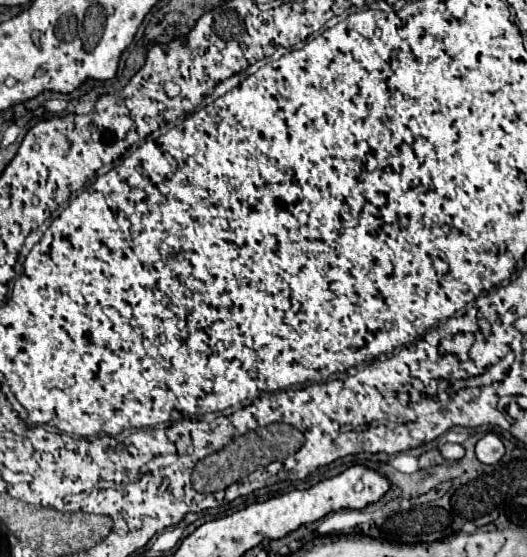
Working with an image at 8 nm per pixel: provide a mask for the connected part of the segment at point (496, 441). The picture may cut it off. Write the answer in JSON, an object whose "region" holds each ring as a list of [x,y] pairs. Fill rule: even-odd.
{"region":[[[486,434],[476,442],[476,458],[482,464],[496,464],[504,456],[504,444],[496,434]]]}

